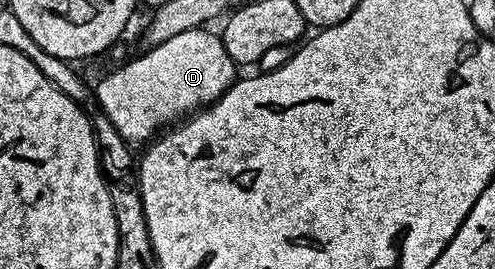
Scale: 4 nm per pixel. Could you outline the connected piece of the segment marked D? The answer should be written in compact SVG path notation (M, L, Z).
M205 27L184 30L184 34L176 34L176 38L168 38L168 42L160 42L160 46L147 48L135 60L119 66L96 84L97 107L108 118L120 135L130 141L131 145L142 146L159 135L167 126L181 121L183 118L213 104L230 89L236 79L234 59L224 50L224 42L217 31L206 32Z

